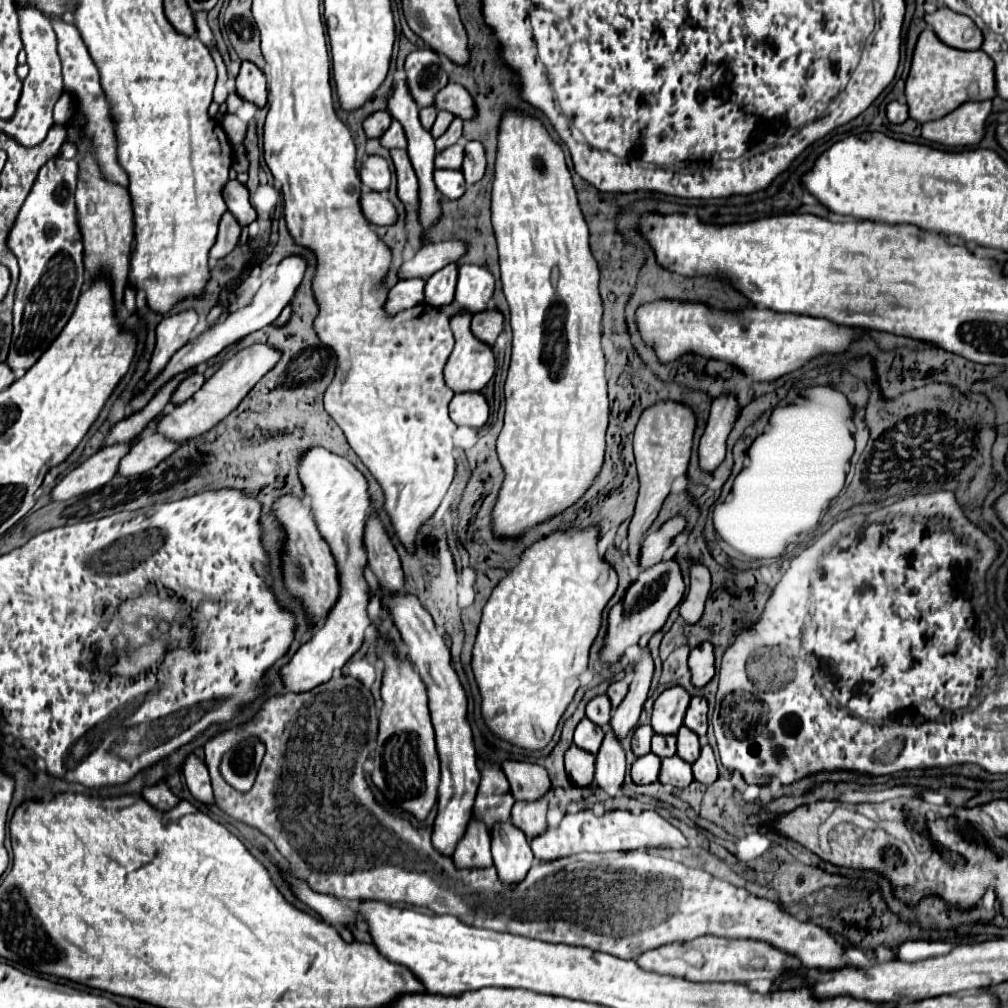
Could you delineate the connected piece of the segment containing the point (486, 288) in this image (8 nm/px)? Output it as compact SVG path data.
M461 265L455 289L455 301L469 313L485 311L493 297L495 279L479 265Z

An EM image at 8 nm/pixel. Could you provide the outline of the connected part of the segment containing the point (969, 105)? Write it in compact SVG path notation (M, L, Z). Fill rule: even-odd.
M967 101L945 117L927 121L921 127L921 135L923 139L941 145L975 145L983 137L983 125L989 113L991 101Z

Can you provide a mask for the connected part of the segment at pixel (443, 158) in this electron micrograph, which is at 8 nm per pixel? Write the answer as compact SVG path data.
M455 143L435 155L437 169L461 169L463 163L463 143Z

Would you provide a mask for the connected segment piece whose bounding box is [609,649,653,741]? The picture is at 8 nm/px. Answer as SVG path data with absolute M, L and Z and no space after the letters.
M645 649L643 661L635 671L635 679L629 685L629 693L621 701L621 705L613 711L613 717L611 717L611 723L609 723L611 731L615 733L615 737L619 741L623 741L623 737L627 737L627 733L637 725L639 713L641 713L643 703L647 699L651 677L653 677L653 661L651 661L649 651Z

